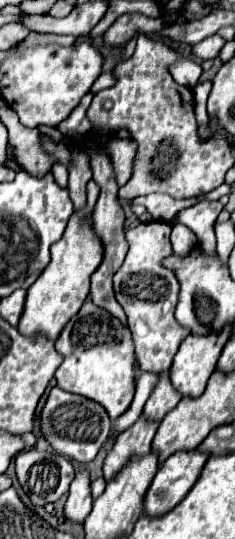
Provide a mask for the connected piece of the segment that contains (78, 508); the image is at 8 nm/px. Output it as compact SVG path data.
M76 471L76 477L70 485L70 495L64 507L64 513L70 521L74 523L82 523L88 513L92 509L92 493L90 493L90 473L84 471Z

